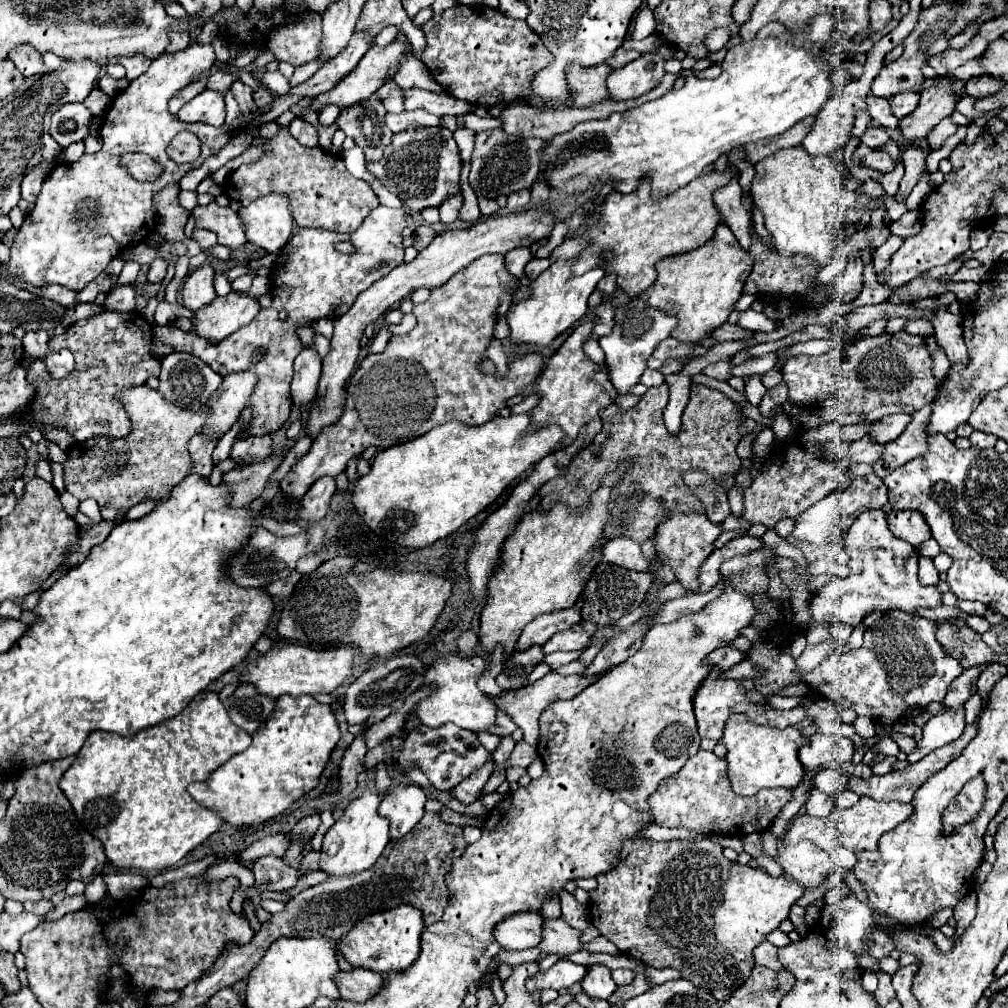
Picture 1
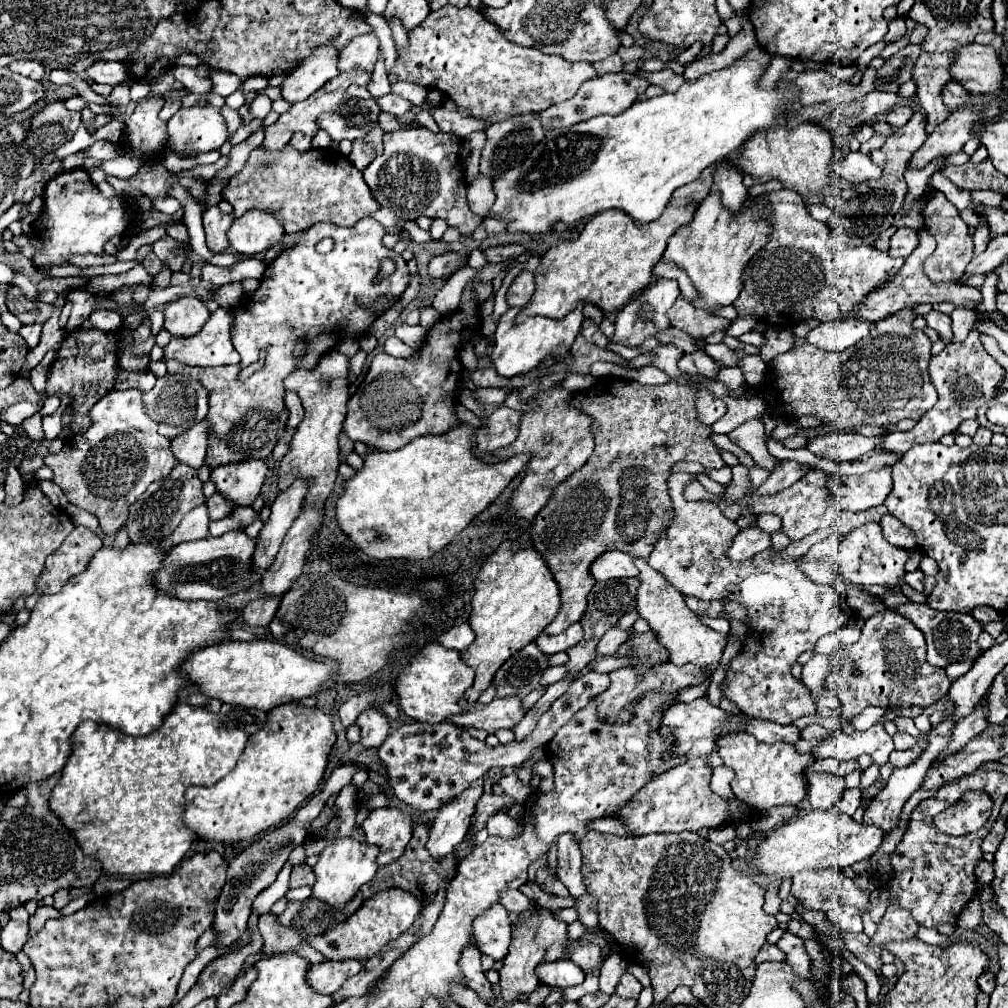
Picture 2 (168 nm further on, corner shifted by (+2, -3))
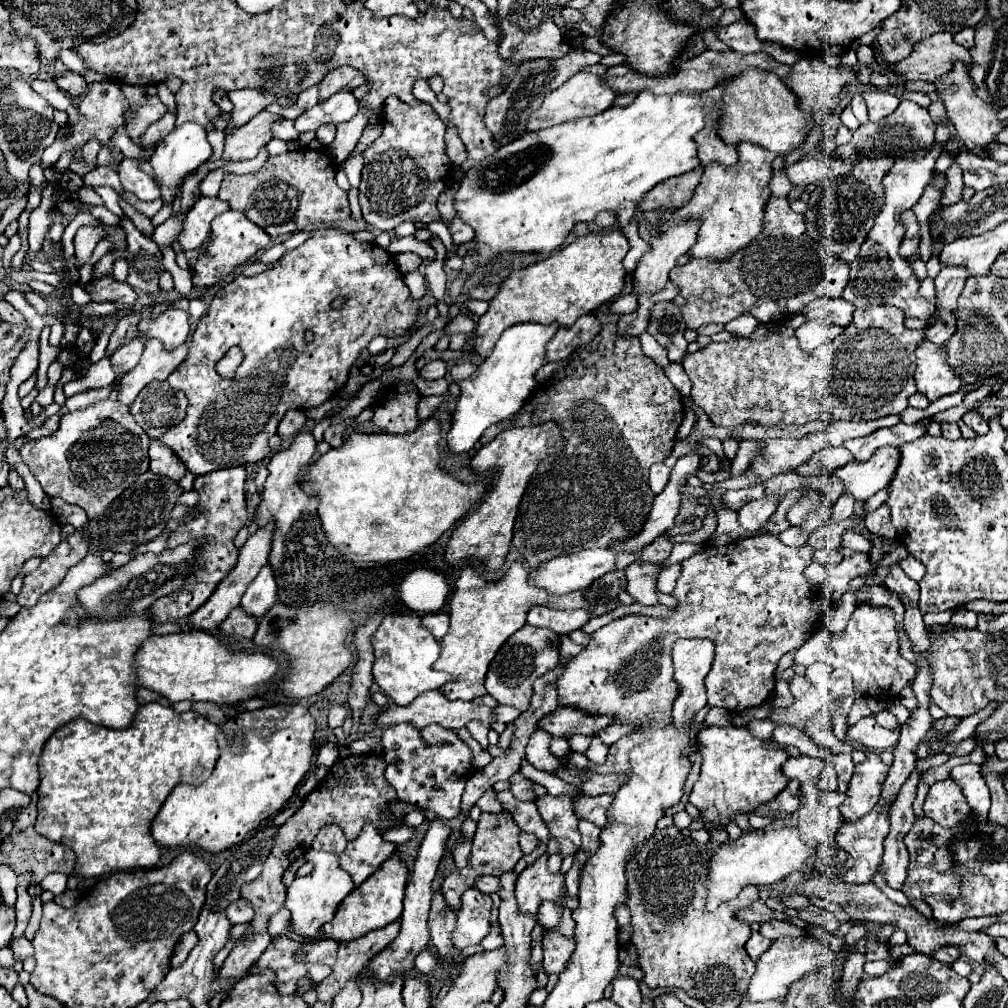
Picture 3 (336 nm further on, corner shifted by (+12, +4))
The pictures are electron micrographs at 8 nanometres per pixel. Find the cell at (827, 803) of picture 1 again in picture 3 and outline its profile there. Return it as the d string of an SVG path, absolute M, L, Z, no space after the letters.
M798 756L798 758L788 758L782 766L782 772L788 778L798 780L800 784L806 784L814 778L818 778L824 770L824 760L822 758L810 758L810 756Z

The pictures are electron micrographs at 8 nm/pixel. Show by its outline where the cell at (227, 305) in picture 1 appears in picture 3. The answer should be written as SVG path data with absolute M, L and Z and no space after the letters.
M156 338L146 342L146 350L138 362L138 366L128 372L120 382L120 402L130 406L136 394L150 382L150 380L166 380L168 374L180 366L180 362L188 356L188 346L192 342L180 344L176 350L164 350L164 344Z

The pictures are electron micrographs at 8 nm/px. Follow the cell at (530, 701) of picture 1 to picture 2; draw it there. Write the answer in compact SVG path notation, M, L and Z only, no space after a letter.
M504 697L504 699L494 699L490 705L482 705L460 699L464 713L458 717L450 717L450 723L466 729L468 727L484 729L488 733L496 733L498 729L512 729L526 715L520 701L522 701L520 697Z

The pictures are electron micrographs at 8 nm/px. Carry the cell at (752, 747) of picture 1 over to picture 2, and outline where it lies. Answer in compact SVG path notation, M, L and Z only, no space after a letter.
M726 733L716 741L716 751L724 759L724 765L728 765L734 771L734 779L730 783L734 795L738 795L738 799L750 805L752 809L766 811L776 805L798 805L806 797L806 781L802 779L802 771L810 767L814 759L810 755L800 755L794 745L786 745L786 743L768 745L768 743L760 743L750 733Z

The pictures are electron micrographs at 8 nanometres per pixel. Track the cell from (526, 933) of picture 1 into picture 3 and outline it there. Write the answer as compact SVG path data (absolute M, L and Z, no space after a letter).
M470 888L462 894L462 908L458 912L456 930L452 934L452 944L462 950L472 944L480 944L490 932L490 910L492 900L488 894Z

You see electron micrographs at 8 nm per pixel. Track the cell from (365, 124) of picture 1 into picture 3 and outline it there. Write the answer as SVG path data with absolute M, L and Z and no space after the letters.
M338 92L332 94L332 98L318 102L316 106L308 108L296 118L296 130L318 130L324 124L342 124L348 122L358 114L358 102L354 100L352 92Z

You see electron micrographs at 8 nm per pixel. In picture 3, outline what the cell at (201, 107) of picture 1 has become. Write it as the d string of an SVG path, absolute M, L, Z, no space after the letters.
M184 122L182 126L176 126L166 138L162 138L162 142L156 146L156 150L150 158L150 164L152 164L154 174L156 174L156 182L162 190L162 200L172 202L182 178L188 172L196 170L200 164L204 164L210 158L210 154L212 154L212 148L210 148L208 138L206 138L206 128L198 122Z

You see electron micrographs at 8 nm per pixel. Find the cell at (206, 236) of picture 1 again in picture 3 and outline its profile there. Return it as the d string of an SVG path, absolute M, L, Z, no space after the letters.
M124 192L124 200L126 200L128 204L132 204L140 214L144 214L144 216L148 216L148 218L154 218L163 206L161 199L154 200L152 202L145 202L138 200L138 198L136 198L134 194L130 194L130 192Z

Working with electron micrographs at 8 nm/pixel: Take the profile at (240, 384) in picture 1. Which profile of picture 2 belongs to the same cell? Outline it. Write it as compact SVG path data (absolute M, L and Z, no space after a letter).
M202 421L188 429L182 437L174 437L170 441L170 449L178 463L190 465L192 469L200 469L206 459L208 449L208 423Z

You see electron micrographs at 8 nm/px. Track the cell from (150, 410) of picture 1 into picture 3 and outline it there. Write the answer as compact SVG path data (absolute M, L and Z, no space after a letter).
M98 400L86 408L66 412L60 420L58 430L52 436L32 440L22 446L22 458L36 476L36 480L42 484L44 492L48 496L58 496L68 504L76 504L86 510L90 518L100 516L134 480L138 474L146 472L150 468L150 458L148 458L148 446L150 438L140 430L136 420L132 418L132 412L128 406L124 406L118 400Z

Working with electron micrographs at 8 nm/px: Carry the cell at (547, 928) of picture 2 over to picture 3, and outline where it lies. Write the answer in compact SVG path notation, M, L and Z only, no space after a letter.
M548 854L540 856L528 866L516 880L516 902L522 914L538 916L538 908L544 900L558 900L564 896L564 874L550 874L546 870Z

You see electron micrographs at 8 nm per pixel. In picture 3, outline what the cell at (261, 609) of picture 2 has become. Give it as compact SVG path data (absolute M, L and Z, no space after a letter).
M236 606L236 610L232 610L228 614L228 618L222 622L222 632L226 632L228 636L244 636L244 638L252 638L256 632L258 620L252 618L250 614L244 614L244 610L240 610Z

